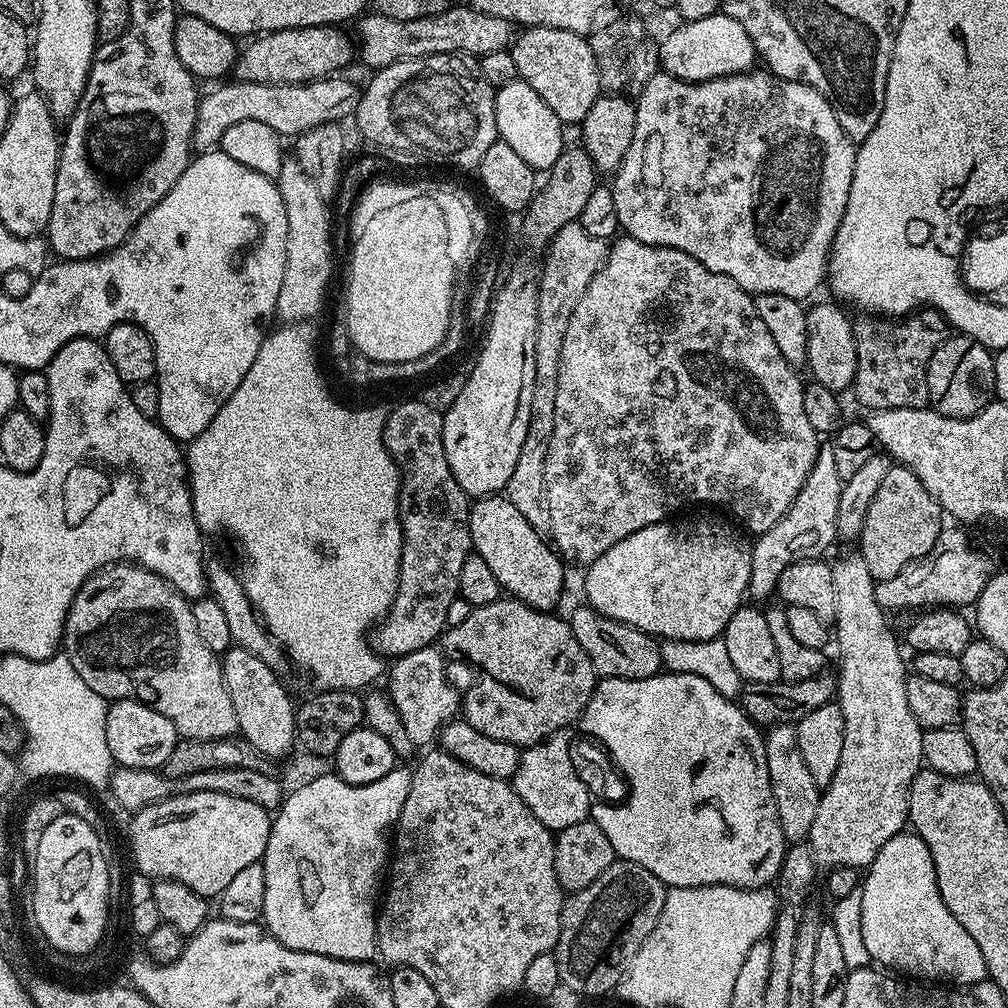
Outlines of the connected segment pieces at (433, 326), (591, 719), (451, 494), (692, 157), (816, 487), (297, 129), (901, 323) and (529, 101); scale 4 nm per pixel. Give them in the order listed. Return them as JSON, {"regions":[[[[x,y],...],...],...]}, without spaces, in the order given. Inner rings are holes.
{"regions":[[[[410,199],[391,211],[373,211],[352,248],[352,269],[348,272],[348,310],[351,347],[382,363],[410,362],[430,354],[446,338],[452,321],[453,285],[456,272],[444,243],[445,219],[436,203]]],[[[661,671],[655,676],[641,680],[604,678],[597,683],[590,702],[586,702],[586,710],[579,718],[578,728],[585,732],[581,732],[585,737],[598,742],[599,747],[611,756],[613,764],[620,769],[627,783],[629,800],[624,805],[601,808],[593,803],[590,813],[590,819],[598,826],[598,830],[602,830],[606,838],[610,838],[610,846],[619,859],[629,860],[650,870],[650,874],[654,874],[654,878],[658,878],[668,888],[701,888],[715,884],[735,888],[762,888],[771,885],[779,877],[786,841],[782,826],[778,826],[778,810],[774,806],[774,794],[770,790],[764,737],[761,729],[748,719],[744,709],[735,699],[718,694],[718,690],[714,690],[714,686],[706,682],[706,678],[698,678],[698,674]]],[[[419,398],[408,400],[389,411],[384,418],[384,441],[390,458],[400,471],[400,525],[402,526],[402,554],[398,590],[390,610],[374,629],[374,644],[385,657],[405,656],[414,650],[435,645],[446,627],[446,613],[450,602],[458,596],[458,574],[462,562],[472,552],[472,539],[468,525],[470,498],[458,486],[450,466],[446,462],[446,450],[442,446],[443,415],[426,406]]],[[[663,70],[656,71],[634,100],[634,138],[630,142],[630,150],[626,150],[626,158],[614,173],[616,181],[611,181],[610,184],[614,194],[614,210],[618,210],[621,229],[638,242],[682,250],[702,262],[702,266],[706,266],[711,272],[734,278],[734,282],[738,282],[738,286],[742,286],[747,292],[786,294],[786,298],[804,302],[807,301],[807,296],[815,294],[819,284],[825,283],[828,275],[828,255],[832,253],[832,243],[842,222],[846,202],[850,198],[857,145],[846,134],[846,130],[842,130],[836,111],[832,109],[828,99],[818,94],[814,86],[787,80],[767,70],[756,71],[739,72],[737,76],[719,76],[697,84],[679,80]]],[[[831,446],[821,447],[816,456],[810,474],[806,474],[806,482],[802,490],[798,490],[798,498],[770,526],[770,530],[759,533],[751,545],[752,557],[750,558],[750,582],[747,595],[756,600],[764,600],[768,595],[773,595],[778,586],[778,578],[782,578],[782,570],[790,566],[797,557],[805,560],[819,560],[824,551],[838,540],[836,523],[838,522],[838,500],[842,495],[844,480],[838,474],[834,462],[834,450]]],[[[232,78],[217,83],[213,92],[205,91],[200,97],[192,147],[197,153],[215,149],[222,134],[230,126],[238,126],[238,122],[262,122],[262,126],[270,126],[281,137],[295,138],[314,126],[343,121],[343,116],[351,117],[355,113],[361,89],[348,80],[336,79],[340,78],[310,80],[307,84],[259,84]]],[[[917,310],[903,318],[885,318],[879,314],[860,314],[857,317],[852,329],[856,335],[858,368],[852,388],[857,398],[865,404],[865,409],[898,410],[925,407],[928,404],[928,363],[934,350],[946,338],[944,315],[935,310]]],[[[517,78],[514,82],[506,82],[506,86],[496,89],[494,102],[494,118],[496,119],[496,135],[506,142],[521,156],[526,163],[537,170],[547,170],[558,162],[558,154],[566,147],[564,141],[565,125],[560,123],[558,114],[538,98],[538,94],[525,80]]]]}

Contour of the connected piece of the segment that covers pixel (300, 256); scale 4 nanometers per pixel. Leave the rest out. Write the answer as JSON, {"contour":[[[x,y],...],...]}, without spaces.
{"contour":[[[288,158],[285,159],[284,165],[282,166],[282,170],[280,171],[279,176],[275,177],[276,187],[280,189],[280,193],[282,194],[282,206],[286,206],[286,222],[288,223],[288,233],[286,234],[286,274],[282,274],[282,290],[278,290],[278,302],[276,303],[276,311],[274,313],[275,319],[280,319],[280,322],[308,322],[311,321],[313,318],[312,316],[316,316],[320,312],[320,307],[324,304],[324,295],[328,292],[328,283],[332,280],[332,220],[333,217],[330,215],[330,208],[329,205],[324,201],[322,198],[322,194],[318,194],[318,186],[314,186],[314,182],[310,178],[310,174],[306,174],[306,170],[302,170],[302,166],[300,165],[299,161],[295,158]]]}

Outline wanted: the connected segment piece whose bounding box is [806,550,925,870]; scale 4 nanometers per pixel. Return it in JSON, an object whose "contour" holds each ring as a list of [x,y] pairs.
{"contour":[[[852,550],[852,552],[846,553],[845,556],[838,557],[836,561],[831,561],[830,567],[832,570],[832,581],[834,582],[834,610],[836,611],[834,644],[840,647],[838,703],[842,710],[842,718],[844,719],[844,741],[842,742],[842,758],[838,758],[838,770],[834,770],[834,778],[830,778],[830,782],[823,785],[820,801],[818,802],[818,814],[814,814],[814,826],[810,826],[810,834],[806,843],[811,848],[812,856],[816,859],[817,865],[821,869],[855,868],[864,870],[874,862],[874,858],[878,858],[878,850],[882,850],[882,846],[886,846],[886,842],[890,842],[890,838],[894,838],[899,832],[905,831],[906,825],[909,823],[908,799],[910,798],[911,783],[914,782],[915,776],[919,774],[924,764],[922,738],[924,737],[925,729],[921,728],[914,718],[914,714],[910,714],[910,705],[906,703],[906,682],[909,678],[909,673],[906,671],[906,656],[904,660],[895,634],[888,629],[888,620],[884,617],[887,616],[885,609],[881,608],[876,600],[877,581],[872,579],[870,570],[866,570],[866,562],[861,558],[859,551]]]}

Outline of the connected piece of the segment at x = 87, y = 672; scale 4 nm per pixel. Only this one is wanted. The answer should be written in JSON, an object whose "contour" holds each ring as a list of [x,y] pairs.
{"contour":[[[121,562],[94,573],[80,587],[70,606],[68,617],[64,623],[62,652],[68,657],[70,666],[74,666],[74,670],[78,670],[82,682],[86,682],[86,686],[90,686],[90,690],[94,690],[94,694],[103,696],[109,702],[131,698],[158,710],[158,714],[166,714],[166,718],[170,718],[170,722],[174,722],[177,733],[185,740],[227,740],[237,735],[238,718],[234,718],[234,702],[230,702],[230,694],[226,694],[226,682],[222,678],[222,670],[220,669],[221,657],[212,652],[210,646],[206,646],[206,642],[202,642],[202,637],[199,636],[194,623],[192,605],[188,597],[183,596],[173,584],[168,580],[163,580],[156,572],[141,568],[138,564]]]}

